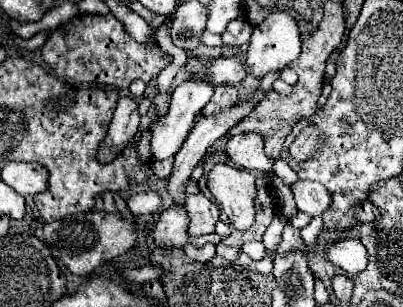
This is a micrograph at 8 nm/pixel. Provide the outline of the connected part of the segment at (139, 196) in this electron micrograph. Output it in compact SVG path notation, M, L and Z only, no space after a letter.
M138 186L128 200L128 208L134 216L142 214L152 214L160 206L160 196L154 190L144 190L144 186Z

